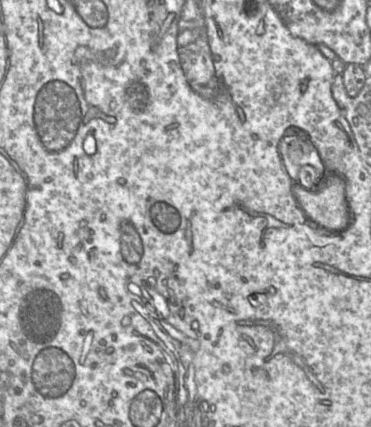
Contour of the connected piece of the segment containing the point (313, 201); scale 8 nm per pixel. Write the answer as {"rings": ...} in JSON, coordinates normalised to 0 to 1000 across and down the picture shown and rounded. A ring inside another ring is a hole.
{"rings":[[[887,407],[879,433],[857,447],[803,436],[795,459],[827,511],[884,541],[927,539],[941,527],[930,424],[908,407]]]}

